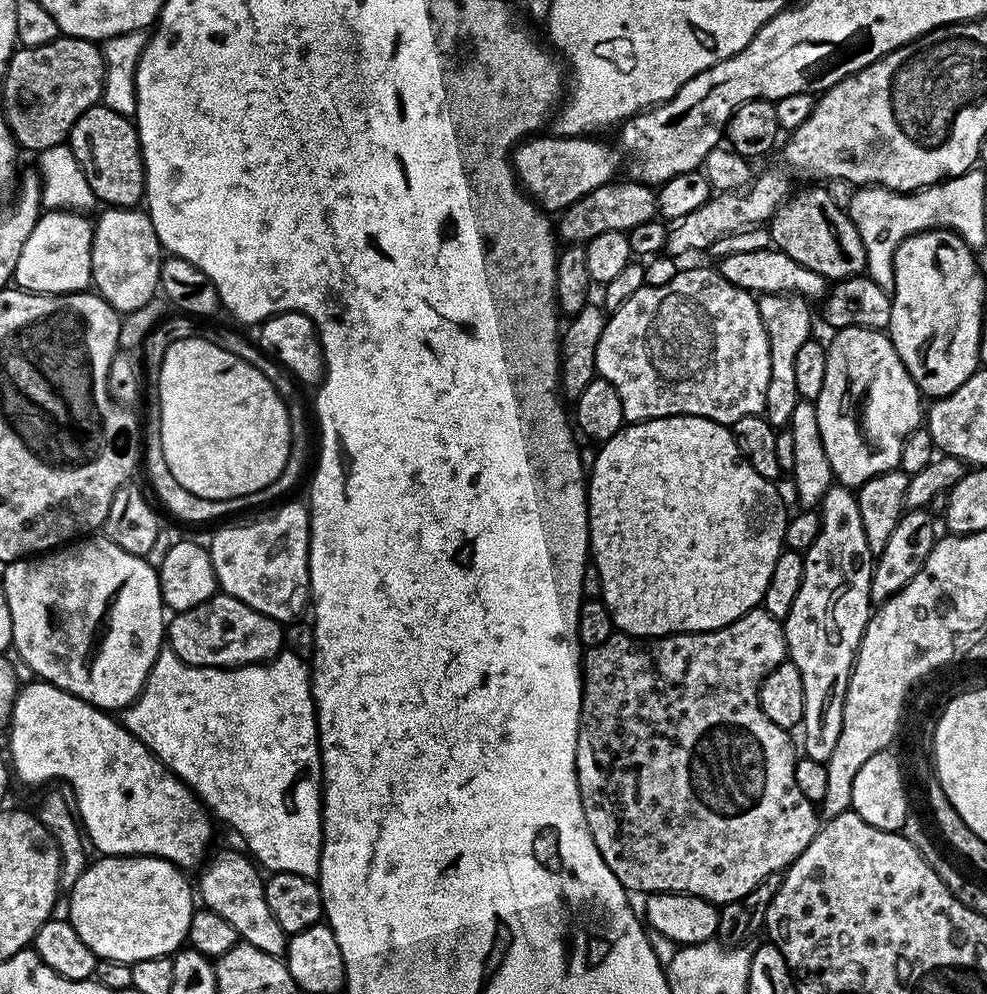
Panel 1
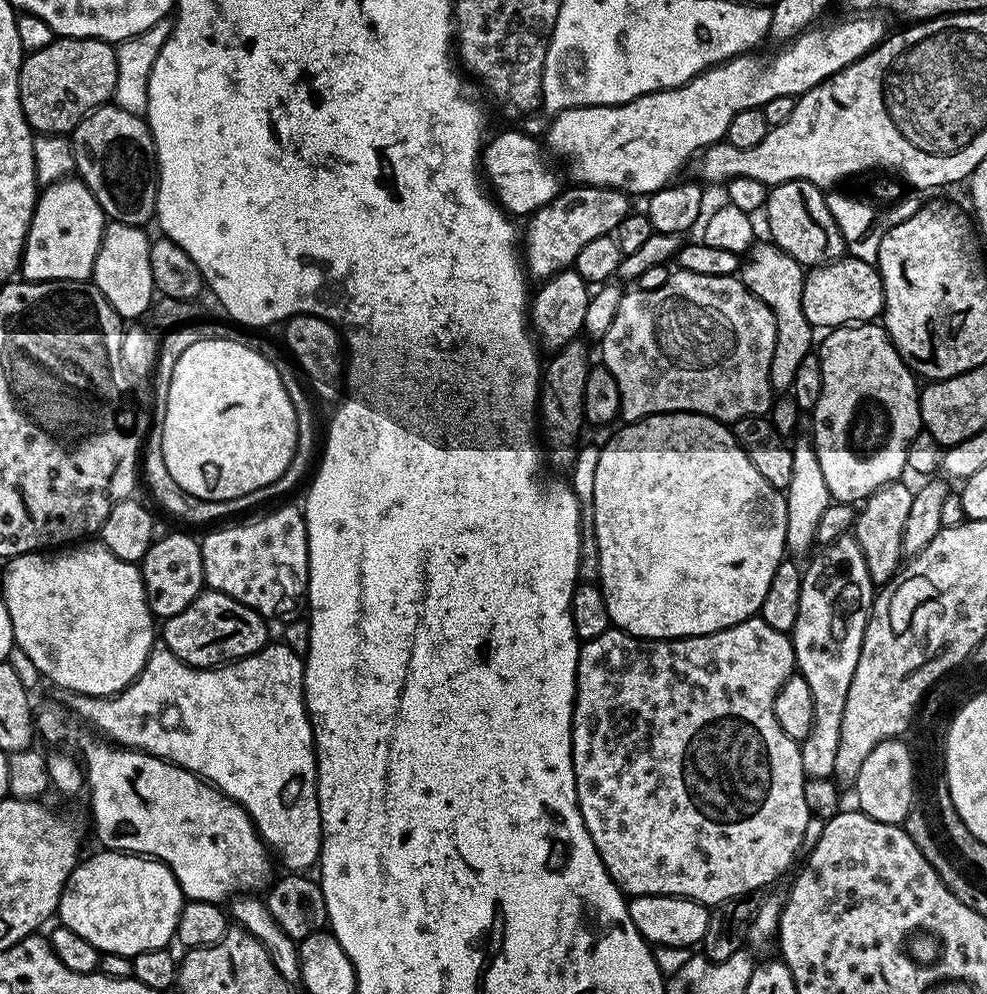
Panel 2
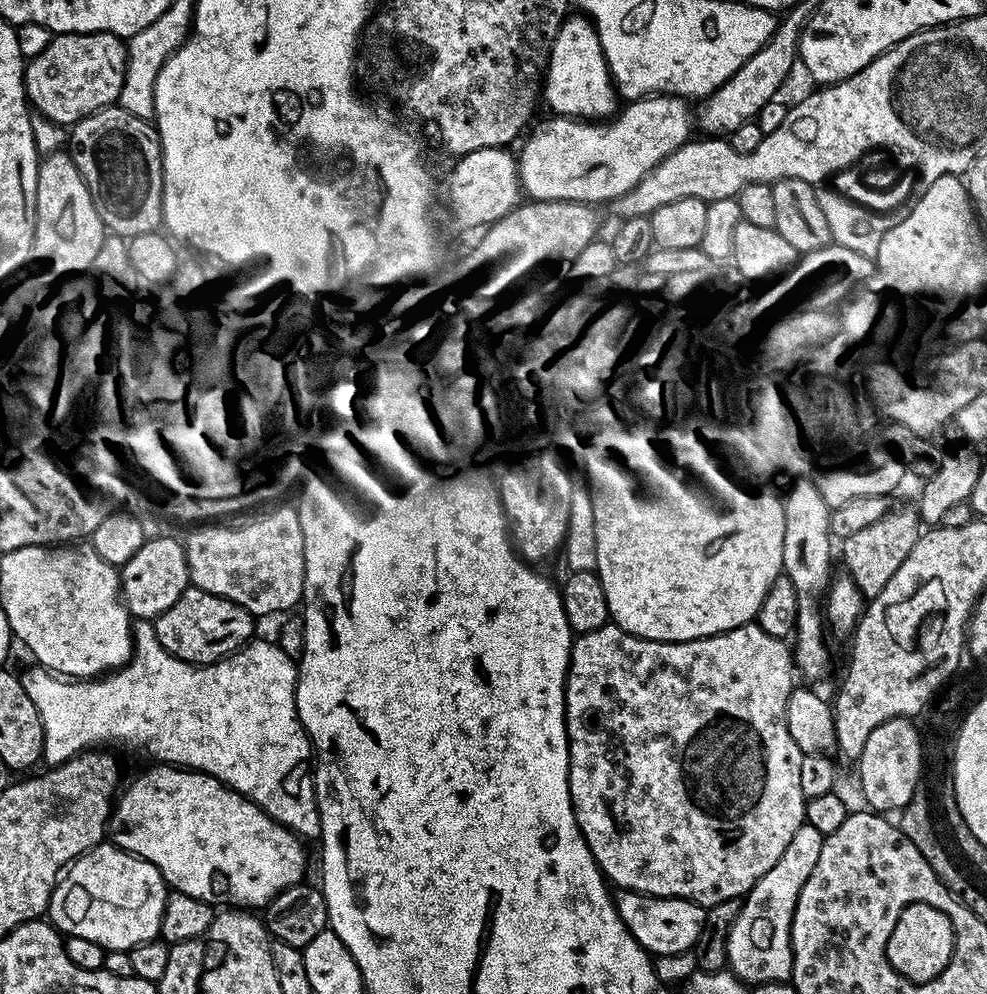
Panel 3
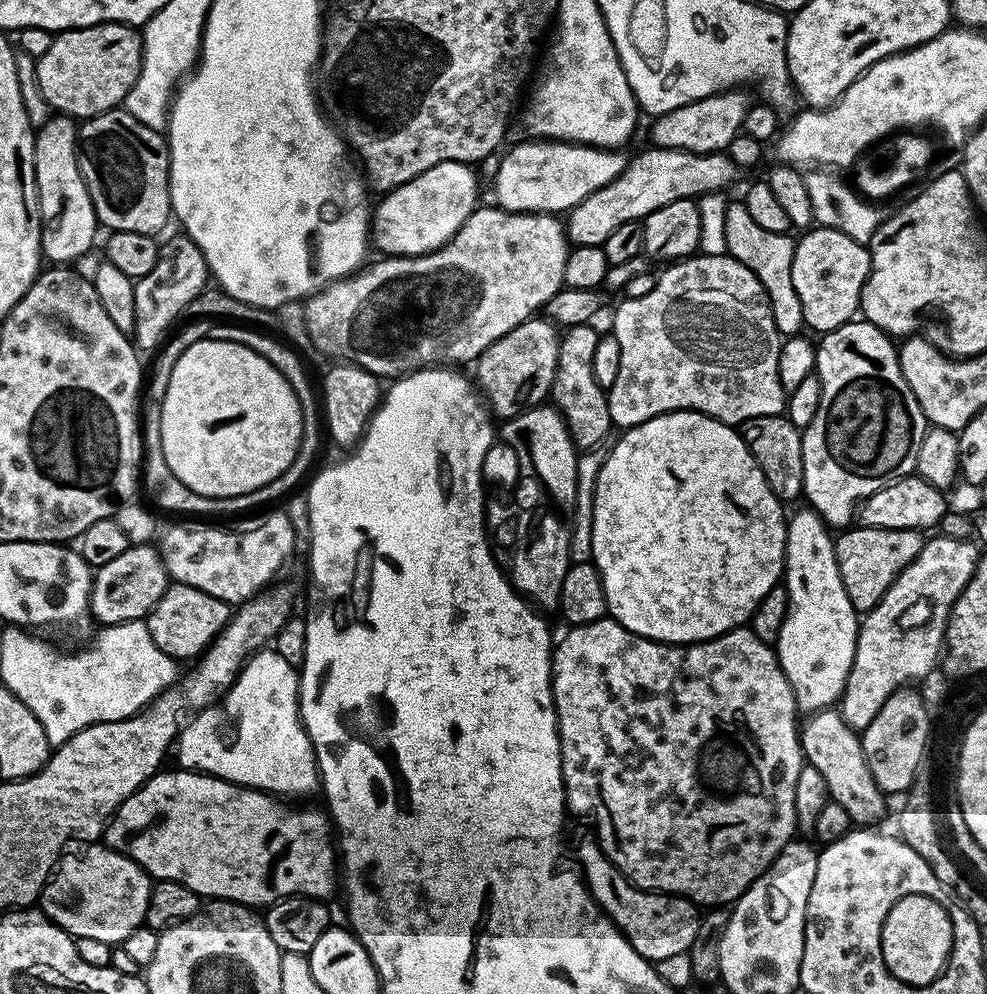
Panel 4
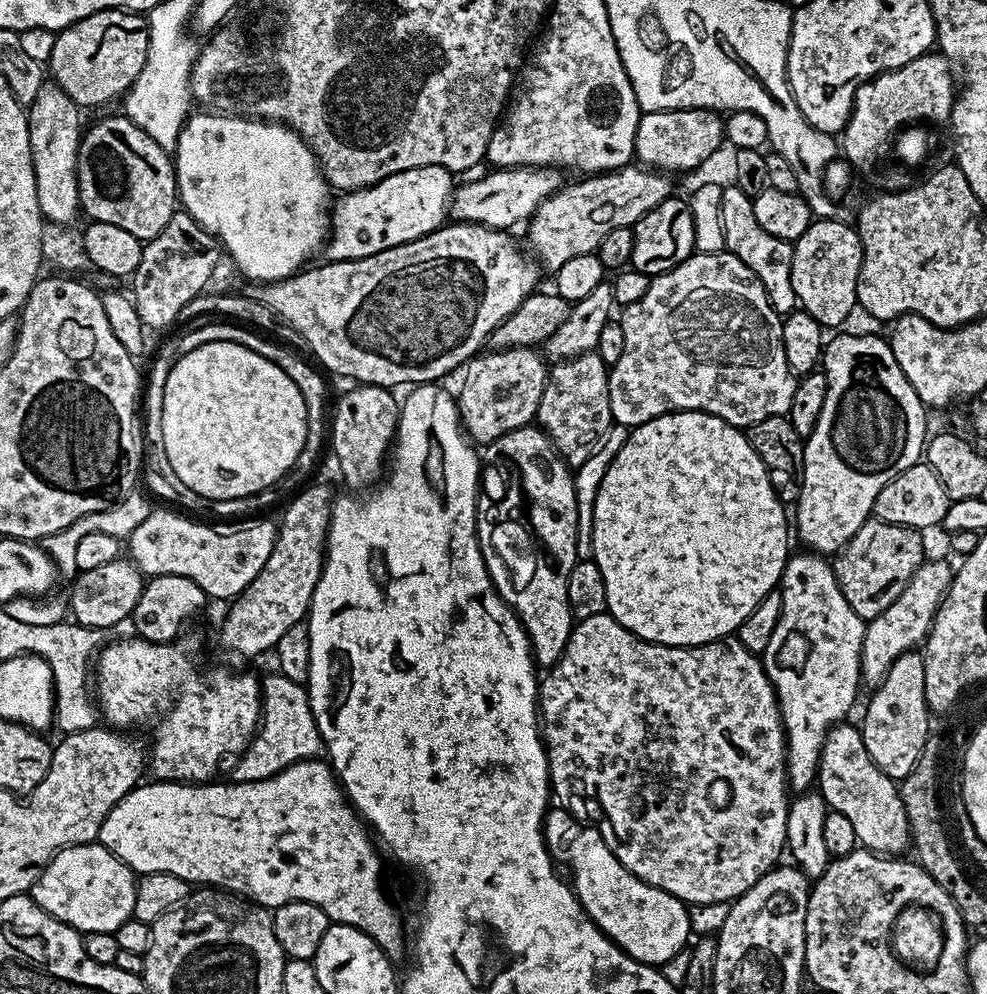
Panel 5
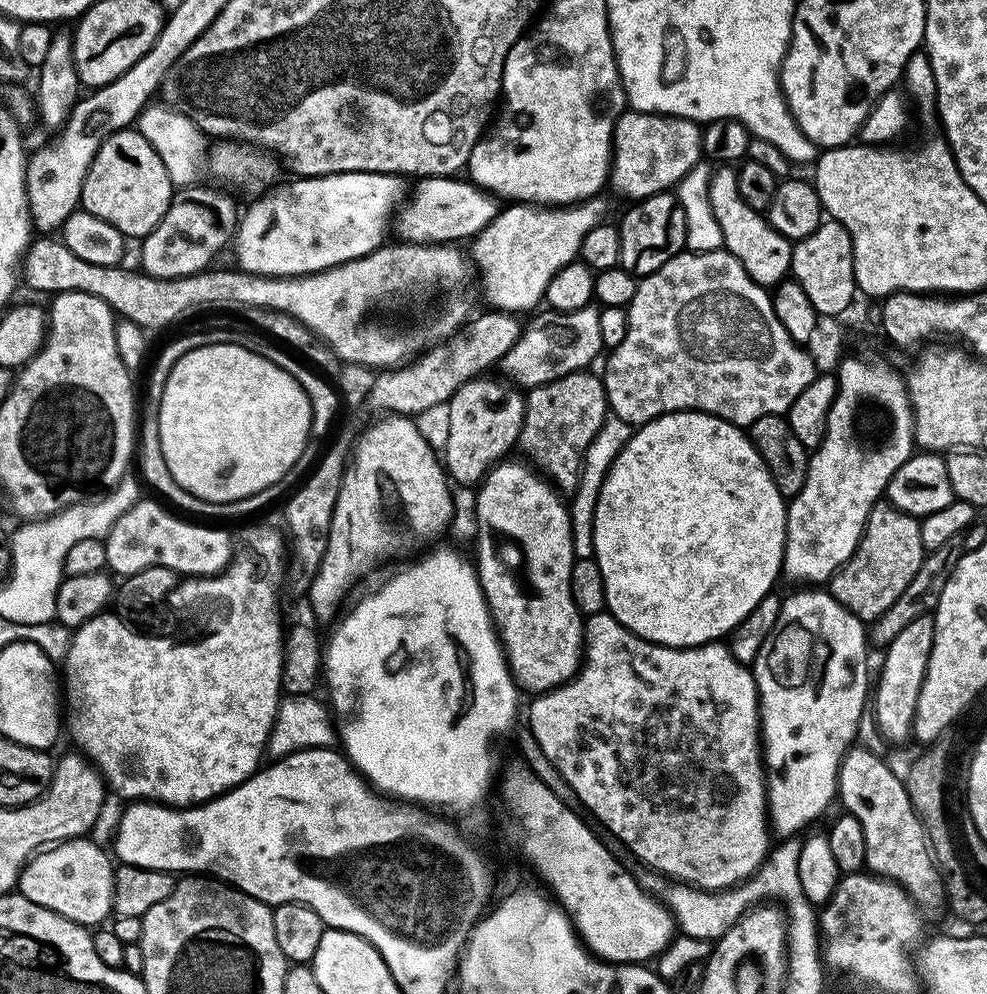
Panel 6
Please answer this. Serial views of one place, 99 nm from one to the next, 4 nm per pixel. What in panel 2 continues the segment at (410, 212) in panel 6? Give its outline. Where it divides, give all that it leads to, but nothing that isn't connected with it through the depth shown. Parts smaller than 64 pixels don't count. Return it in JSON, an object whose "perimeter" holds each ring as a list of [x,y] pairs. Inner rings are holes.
{"perimeter":[[[856,14],[853,20],[840,20],[837,24],[828,24],[825,28],[821,26],[813,26],[808,31],[803,32],[796,39],[787,41],[783,45],[781,52],[773,54],[769,60],[759,60],[756,54],[745,54],[743,56],[733,56],[731,60],[724,61],[723,64],[713,64],[711,68],[705,72],[699,72],[692,80],[688,80],[682,86],[677,88],[663,88],[661,92],[651,92],[645,96],[634,98],[625,104],[595,104],[594,106],[586,106],[585,108],[566,108],[551,117],[552,125],[547,125],[546,136],[548,132],[548,144],[546,140],[546,148],[549,153],[557,161],[564,160],[564,164],[568,167],[568,176],[573,185],[587,186],[590,188],[619,188],[620,191],[631,194],[633,197],[647,197],[649,194],[658,191],[660,188],[666,188],[669,184],[677,179],[676,176],[684,168],[684,163],[697,154],[703,153],[705,148],[709,148],[712,144],[719,144],[728,135],[728,127],[730,126],[730,118],[734,118],[734,114],[738,114],[738,110],[746,110],[747,108],[763,108],[766,102],[770,102],[770,98],[782,98],[783,96],[795,96],[797,98],[809,92],[814,86],[818,86],[824,80],[829,80],[834,73],[842,70],[847,64],[853,64],[858,58],[862,58],[867,52],[872,51],[877,44],[885,39],[884,24],[880,20],[875,20],[872,14]]]}

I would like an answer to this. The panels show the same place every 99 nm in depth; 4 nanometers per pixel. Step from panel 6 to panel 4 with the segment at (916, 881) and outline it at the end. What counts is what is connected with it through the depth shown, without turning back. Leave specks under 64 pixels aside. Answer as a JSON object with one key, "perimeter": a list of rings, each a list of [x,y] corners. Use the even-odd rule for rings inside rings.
{"perimeter":[[[835,707],[826,708],[823,712],[813,712],[805,720],[808,721],[805,724],[803,721],[800,728],[800,748],[804,752],[805,761],[812,764],[814,770],[818,770],[818,774],[822,774],[822,778],[826,778],[826,786],[828,787],[830,799],[838,802],[838,806],[846,809],[846,814],[850,814],[853,825],[879,825],[881,823],[879,820],[884,816],[886,793],[876,785],[874,778],[870,774],[870,766],[866,762],[866,754],[864,753],[864,742],[858,735],[857,729],[851,728],[840,717],[839,711]]]}

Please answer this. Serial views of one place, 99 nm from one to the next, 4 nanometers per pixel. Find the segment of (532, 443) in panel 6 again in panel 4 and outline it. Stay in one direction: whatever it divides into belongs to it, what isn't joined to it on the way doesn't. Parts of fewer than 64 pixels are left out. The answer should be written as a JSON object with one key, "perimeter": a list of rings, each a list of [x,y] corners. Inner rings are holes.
{"perimeter":[[[591,323],[574,325],[561,335],[558,366],[550,393],[551,403],[556,403],[557,410],[568,423],[566,431],[571,443],[576,443],[580,450],[592,450],[600,446],[608,428],[613,427],[606,389],[598,386],[598,378],[594,378],[594,350],[598,350],[601,333],[595,332],[592,327]]]}

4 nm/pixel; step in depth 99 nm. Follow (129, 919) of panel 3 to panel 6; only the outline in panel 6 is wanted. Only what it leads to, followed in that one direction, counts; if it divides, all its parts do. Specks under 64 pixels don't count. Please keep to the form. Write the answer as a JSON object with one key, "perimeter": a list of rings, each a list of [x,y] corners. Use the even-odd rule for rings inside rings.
{"perimeter":[[[92,838],[61,840],[45,847],[37,851],[20,871],[19,895],[79,924],[103,925],[113,915],[116,903],[114,860],[109,853],[108,856]]]}

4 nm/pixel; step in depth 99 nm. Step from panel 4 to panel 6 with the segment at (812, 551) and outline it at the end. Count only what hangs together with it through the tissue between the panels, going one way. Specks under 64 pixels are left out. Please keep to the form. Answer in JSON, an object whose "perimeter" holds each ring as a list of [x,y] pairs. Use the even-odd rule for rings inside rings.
{"perimeter":[[[808,586],[803,590],[796,590],[793,596],[784,596],[780,602],[778,622],[774,622],[774,630],[770,630],[770,638],[762,642],[762,650],[758,650],[758,658],[754,665],[756,678],[756,692],[760,695],[760,738],[762,741],[762,755],[766,769],[766,783],[768,785],[768,819],[773,833],[780,838],[795,837],[803,833],[802,830],[811,820],[816,820],[828,807],[832,800],[837,799],[838,774],[842,758],[853,747],[859,719],[866,713],[866,705],[870,700],[870,676],[868,680],[868,648],[870,640],[866,635],[865,621],[858,619],[850,610],[845,608],[832,597],[831,591],[817,590]]]}

